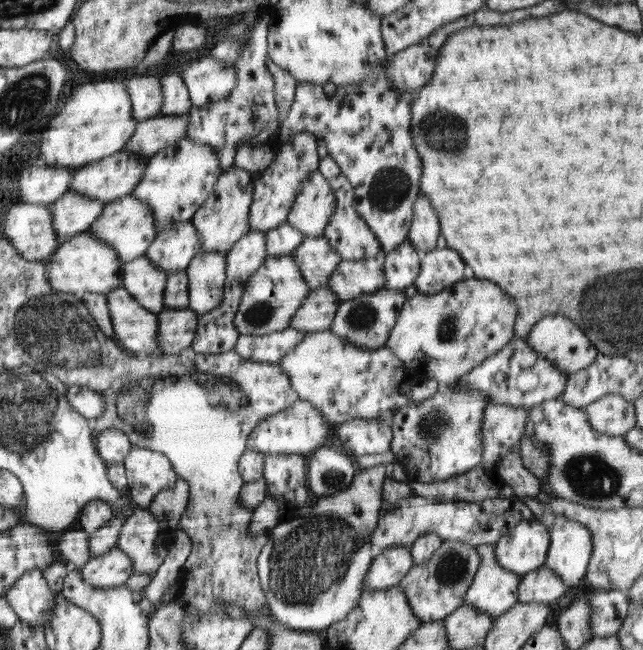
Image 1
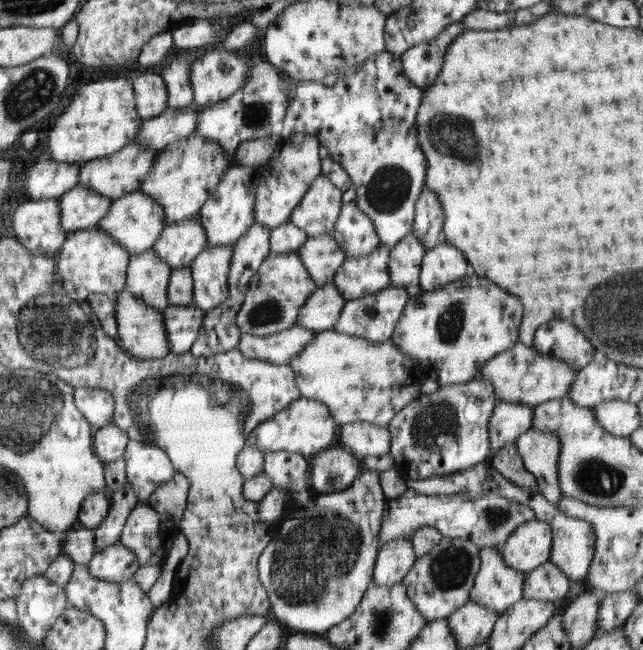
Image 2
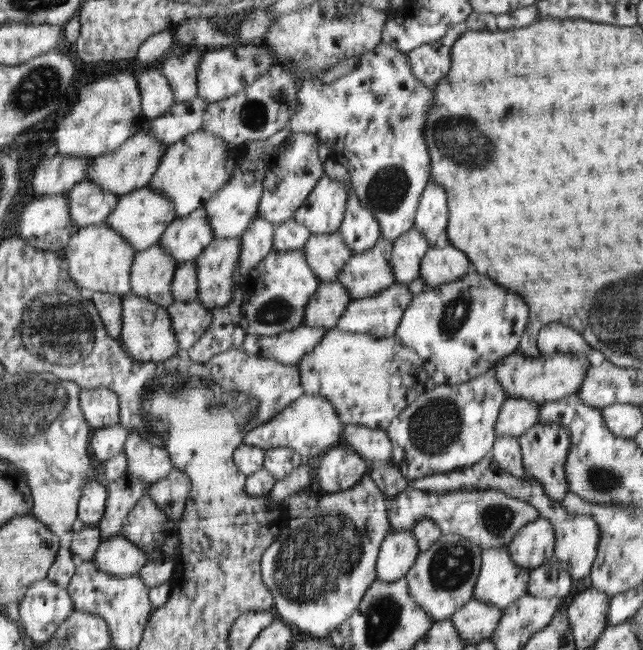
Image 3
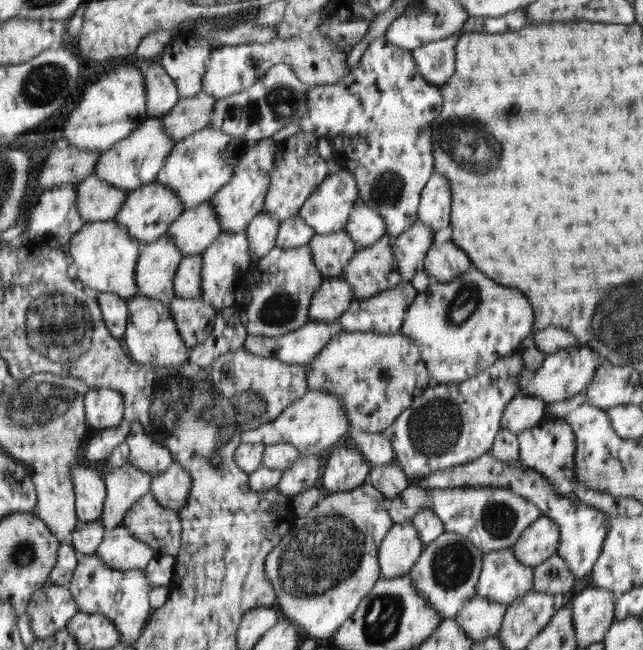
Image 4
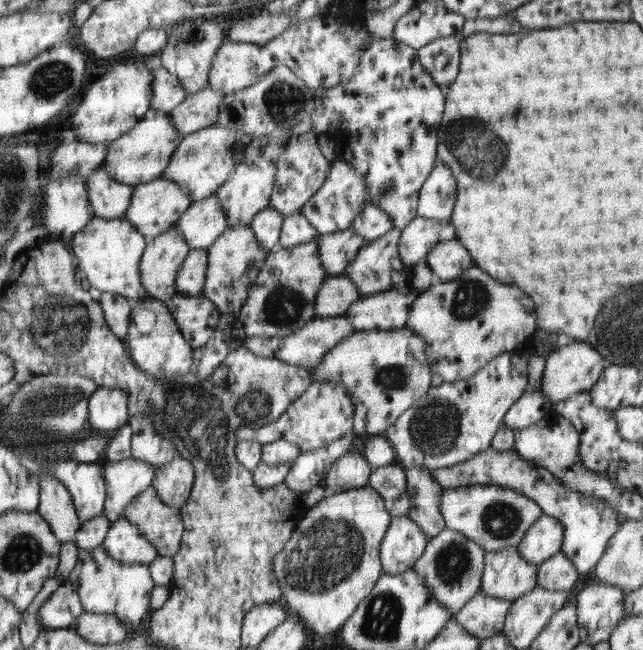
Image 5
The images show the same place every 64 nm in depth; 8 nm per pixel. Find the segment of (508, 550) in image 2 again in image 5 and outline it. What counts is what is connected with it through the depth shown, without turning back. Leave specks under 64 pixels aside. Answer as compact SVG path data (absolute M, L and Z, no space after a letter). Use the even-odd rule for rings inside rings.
M543 515L525 534L517 549L530 563L541 565L561 552L565 527L557 518Z

